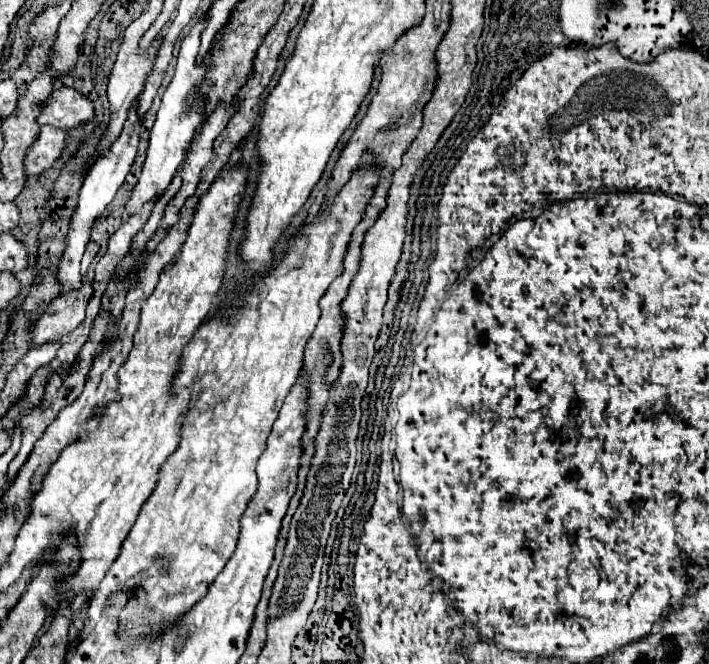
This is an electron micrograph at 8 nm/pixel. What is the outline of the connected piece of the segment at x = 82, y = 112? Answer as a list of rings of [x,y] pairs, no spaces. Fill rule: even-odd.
[[[60,87],[54,89],[50,101],[42,105],[38,123],[40,125],[54,125],[58,129],[76,127],[94,117],[94,105],[88,97],[78,93],[74,87]]]

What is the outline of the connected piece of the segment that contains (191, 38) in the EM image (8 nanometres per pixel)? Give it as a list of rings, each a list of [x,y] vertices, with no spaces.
[[[204,17],[192,27],[192,31],[182,39],[182,47],[178,53],[178,65],[176,65],[176,73],[170,81],[170,85],[166,87],[164,95],[162,95],[162,105],[158,109],[156,121],[150,129],[150,141],[148,141],[148,153],[146,153],[146,161],[142,165],[142,173],[138,183],[134,185],[134,191],[130,195],[130,199],[124,205],[124,215],[132,215],[138,213],[138,209],[142,209],[142,205],[146,201],[150,201],[150,197],[158,197],[160,193],[166,191],[168,183],[172,181],[178,165],[184,159],[184,151],[188,149],[192,137],[196,135],[198,125],[202,123],[202,113],[204,113],[204,103],[202,99],[194,93],[194,87],[202,81],[204,73],[206,73],[206,61],[202,61],[200,65],[196,65],[196,55],[198,55],[198,47],[200,47],[200,33],[204,27]]]

